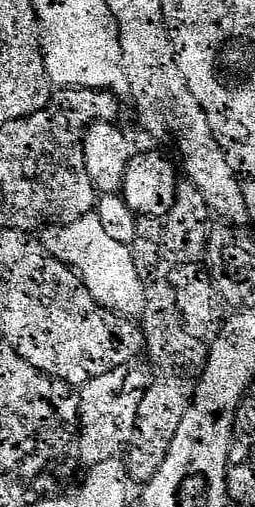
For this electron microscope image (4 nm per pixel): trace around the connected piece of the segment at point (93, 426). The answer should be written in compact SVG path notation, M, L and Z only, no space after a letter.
M136 357L122 368L122 383L115 377L102 375L80 387L79 395L79 439L77 453L80 461L92 469L99 465L118 462L130 450L135 436L136 421L140 413L141 401L156 380L158 366L147 357Z

